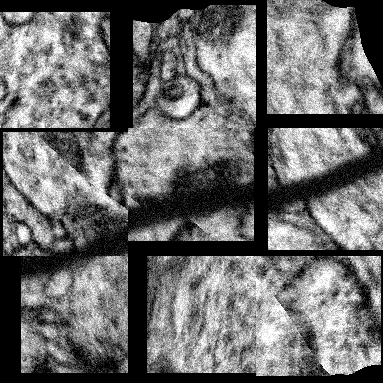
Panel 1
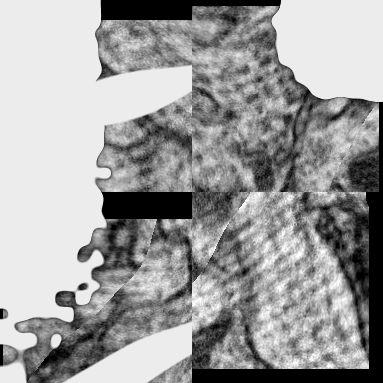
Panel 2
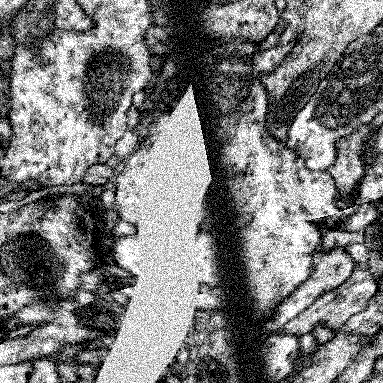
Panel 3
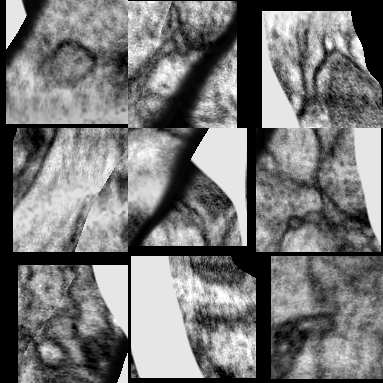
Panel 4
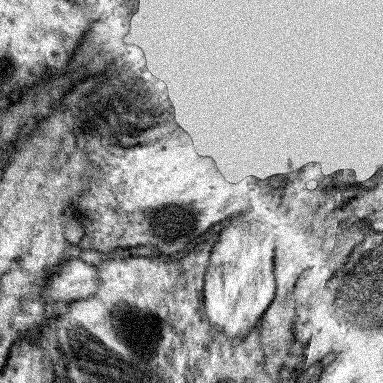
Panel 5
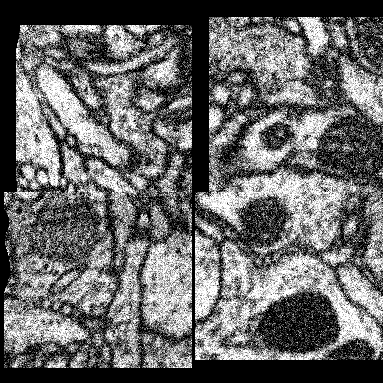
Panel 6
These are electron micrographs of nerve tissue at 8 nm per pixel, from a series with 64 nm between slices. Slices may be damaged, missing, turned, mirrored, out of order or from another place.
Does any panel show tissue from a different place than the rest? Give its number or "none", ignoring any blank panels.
3

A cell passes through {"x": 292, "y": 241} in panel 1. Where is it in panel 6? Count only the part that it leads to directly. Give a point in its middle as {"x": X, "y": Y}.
{"x": 360, "y": 291}

